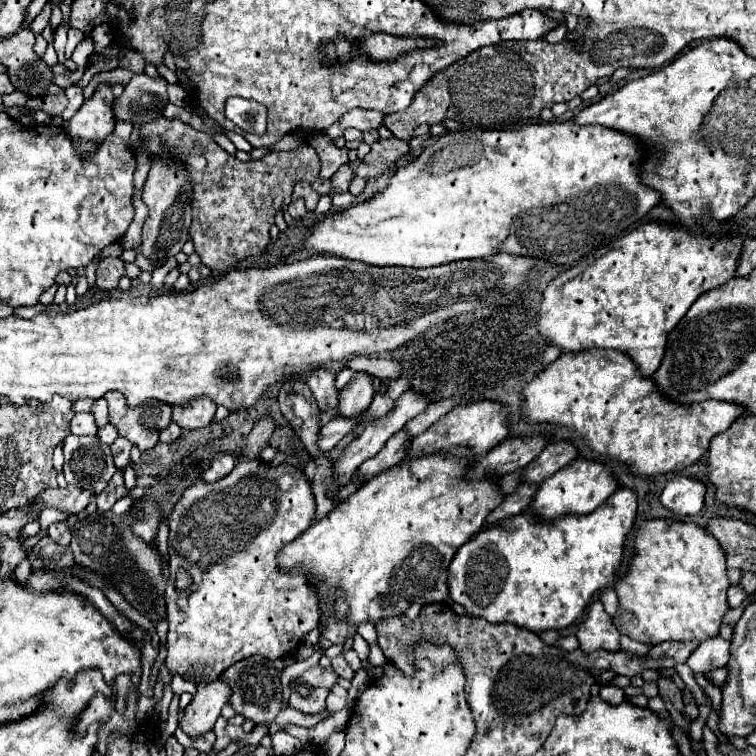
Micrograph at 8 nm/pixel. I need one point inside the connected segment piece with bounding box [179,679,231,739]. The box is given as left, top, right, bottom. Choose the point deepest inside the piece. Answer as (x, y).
(199, 718)

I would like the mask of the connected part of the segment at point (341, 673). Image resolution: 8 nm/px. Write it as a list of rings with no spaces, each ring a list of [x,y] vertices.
[[[342,655],[331,659],[333,670],[338,674],[339,677],[352,680],[355,672],[351,669],[347,661]]]

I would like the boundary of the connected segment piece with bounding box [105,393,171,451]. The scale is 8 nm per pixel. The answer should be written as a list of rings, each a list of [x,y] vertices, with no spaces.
[[[107,393],[109,421],[119,429],[119,435],[135,443],[141,451],[155,447],[159,433],[171,423],[171,407],[163,403],[143,403],[129,407],[121,393]]]

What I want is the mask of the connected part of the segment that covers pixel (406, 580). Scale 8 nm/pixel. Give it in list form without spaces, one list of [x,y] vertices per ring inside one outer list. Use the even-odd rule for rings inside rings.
[[[431,455],[431,459],[411,459],[411,463],[395,465],[393,469],[387,469],[375,479],[363,483],[357,493],[339,503],[327,517],[313,523],[277,553],[277,565],[281,571],[301,569],[307,573],[307,579],[315,589],[327,589],[331,593],[333,609],[321,623],[321,635],[325,639],[335,645],[343,645],[345,639],[355,633],[353,629],[357,629],[363,621],[375,625],[381,619],[403,615],[411,601],[427,605],[447,599],[447,571],[455,551],[483,529],[485,517],[499,505],[499,501],[503,501],[495,481],[465,483],[463,471],[467,471],[467,467],[467,463],[451,459],[451,455]],[[339,593],[345,595],[349,605],[345,619],[337,619],[335,615],[335,601]]]

